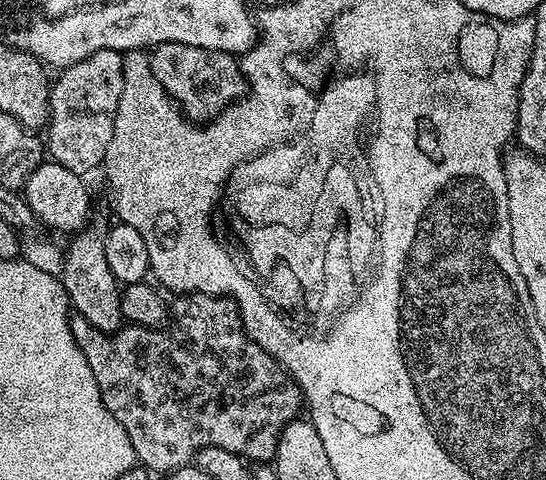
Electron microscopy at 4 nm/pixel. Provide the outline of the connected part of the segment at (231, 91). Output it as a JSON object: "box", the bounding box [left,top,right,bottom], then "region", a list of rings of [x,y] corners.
{"box":[150,43,245,125],"region":[[[162,43],[150,55],[150,75],[157,77],[168,97],[179,104],[184,116],[199,125],[216,119],[226,107],[236,102],[240,94],[239,86],[242,88],[245,83],[240,60],[223,51],[210,51],[180,43]]]}

